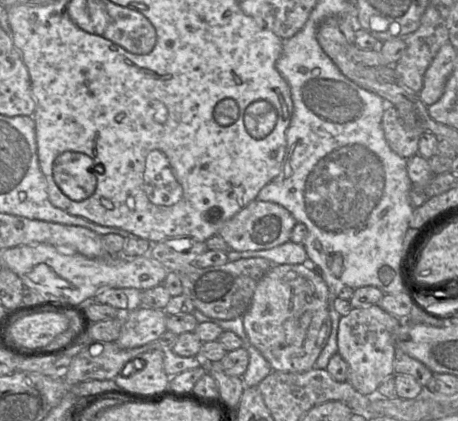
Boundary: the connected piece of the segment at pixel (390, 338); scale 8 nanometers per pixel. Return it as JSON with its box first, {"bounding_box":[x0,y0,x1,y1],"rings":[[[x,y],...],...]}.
{"bounding_box":[338,304,402,396],"rings":[[[378,304],[352,308],[341,316],[338,326],[338,353],[348,364],[347,382],[366,396],[375,396],[379,384],[395,374],[395,332],[402,320],[383,310]]]}

